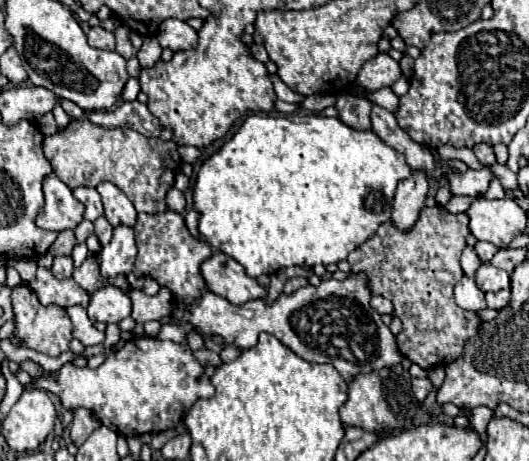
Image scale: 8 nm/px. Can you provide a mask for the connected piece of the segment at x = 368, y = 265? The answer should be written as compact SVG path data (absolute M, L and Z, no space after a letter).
M443 206L423 208L417 224L411 232L397 232L391 222L379 226L377 234L369 238L365 244L355 248L347 262L351 264L351 272L367 272L369 286L373 294L381 294L389 298L395 306L395 316L403 322L403 330L397 334L397 344L403 356L411 362L419 364L423 370L433 366L445 366L461 358L463 346L469 338L473 338L479 328L481 320L477 312L467 312L455 304L453 288L463 278L463 270L459 266L461 252L465 248L465 238L469 236L469 218L467 214L449 214Z

